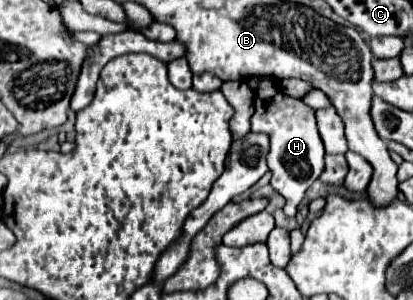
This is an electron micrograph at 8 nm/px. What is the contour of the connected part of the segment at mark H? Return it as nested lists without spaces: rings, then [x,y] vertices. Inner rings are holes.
[[[261,81],[255,93],[255,115],[251,117],[251,131],[265,133],[271,139],[271,151],[267,155],[269,169],[273,173],[271,187],[281,193],[287,203],[283,207],[285,215],[293,217],[297,213],[297,205],[305,197],[305,191],[319,179],[323,171],[323,141],[315,123],[315,109],[305,105],[301,99],[285,95],[277,83]]]

